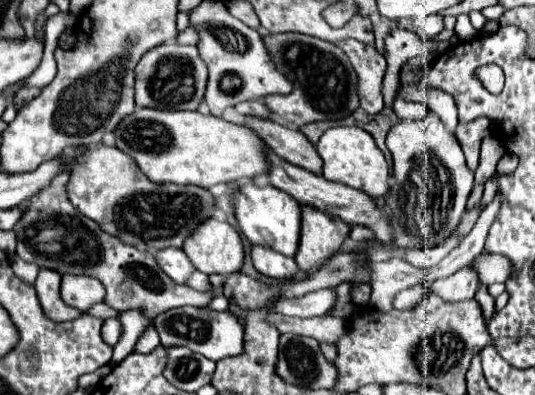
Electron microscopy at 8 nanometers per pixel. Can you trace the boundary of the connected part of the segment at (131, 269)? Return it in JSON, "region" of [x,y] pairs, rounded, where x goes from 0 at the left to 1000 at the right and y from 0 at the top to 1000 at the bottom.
{"region":[[[129,433],[114,438],[99,463],[77,484],[47,529],[43,554],[32,565],[32,646],[43,661],[69,666],[73,676],[92,676],[114,696],[174,696],[181,701],[200,747],[196,767],[219,787],[256,782],[275,808],[290,808],[301,787],[361,772],[387,777],[394,762],[391,742],[364,737],[346,722],[331,722],[293,676],[290,646],[279,635],[260,635],[249,620],[230,620],[219,600],[189,585],[174,554],[151,544],[121,499],[121,463],[129,458]]]}

